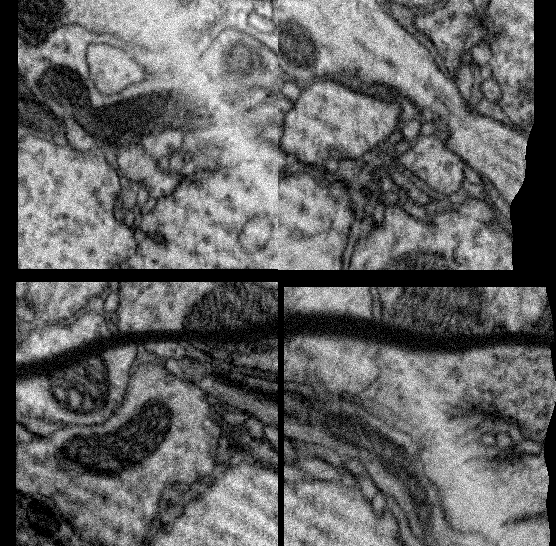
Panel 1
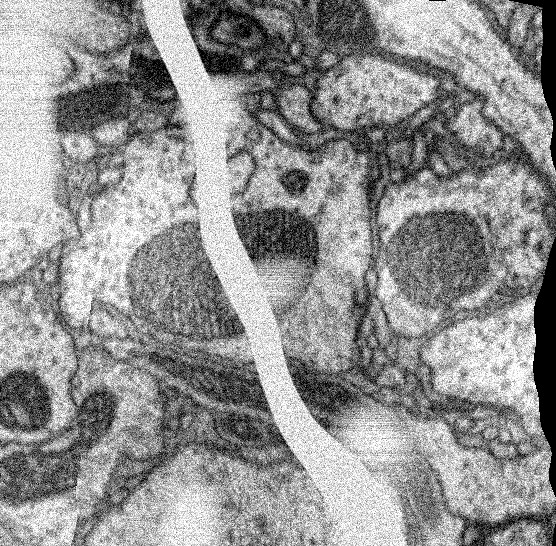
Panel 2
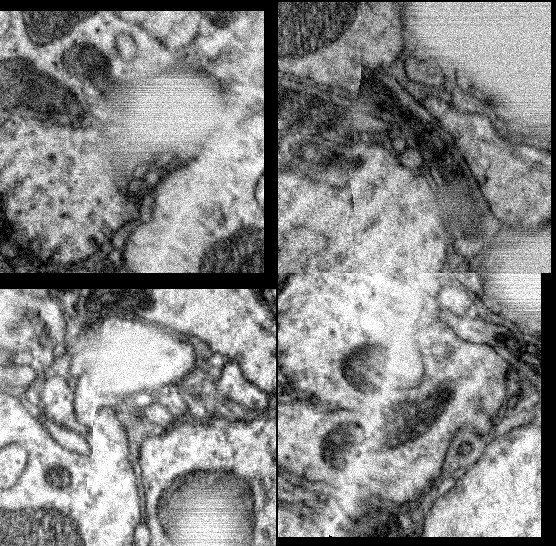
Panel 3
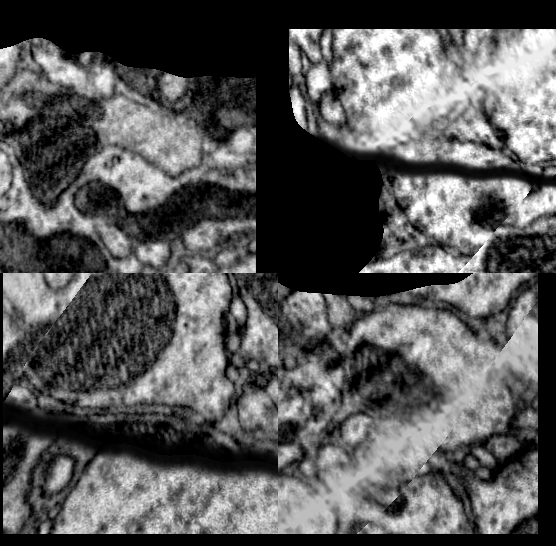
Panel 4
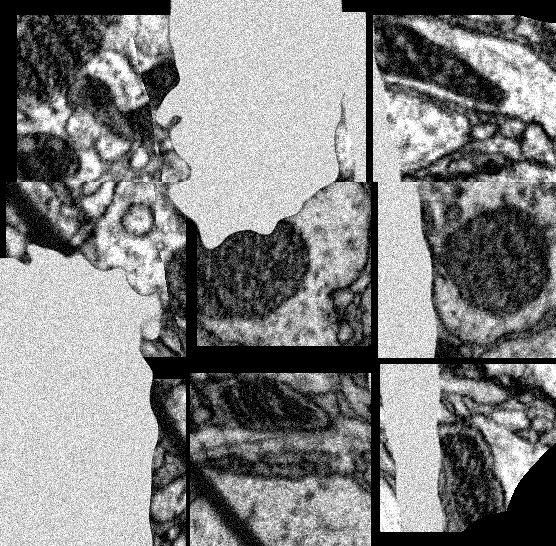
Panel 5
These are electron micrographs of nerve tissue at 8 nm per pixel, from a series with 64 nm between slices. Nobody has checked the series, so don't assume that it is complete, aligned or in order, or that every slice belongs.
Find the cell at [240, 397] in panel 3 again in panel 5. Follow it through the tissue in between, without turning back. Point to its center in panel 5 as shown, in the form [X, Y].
[538, 147]

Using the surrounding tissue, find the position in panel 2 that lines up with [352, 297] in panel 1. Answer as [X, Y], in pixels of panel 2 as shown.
[356, 227]

